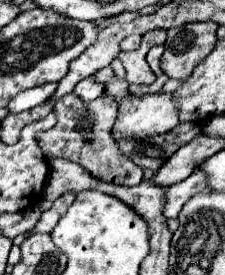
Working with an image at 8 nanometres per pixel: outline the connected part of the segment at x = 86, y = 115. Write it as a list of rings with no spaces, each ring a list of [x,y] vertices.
[[[65,94],[63,98],[57,100],[53,112],[57,114],[57,124],[51,130],[41,132],[37,136],[37,142],[49,160],[53,158],[71,160],[83,166],[93,178],[117,186],[137,186],[141,182],[143,178],[141,168],[119,152],[117,144],[111,140],[109,134],[117,116],[117,102],[113,96],[99,96],[93,102],[83,102],[77,94]]]

